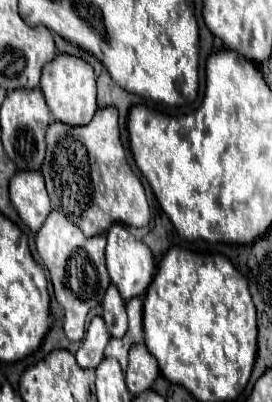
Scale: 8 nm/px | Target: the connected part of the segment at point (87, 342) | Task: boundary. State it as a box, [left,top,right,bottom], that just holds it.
[75,316,111,368]

